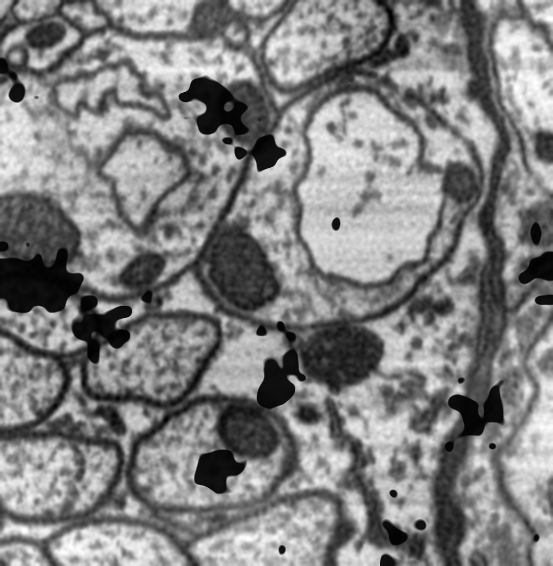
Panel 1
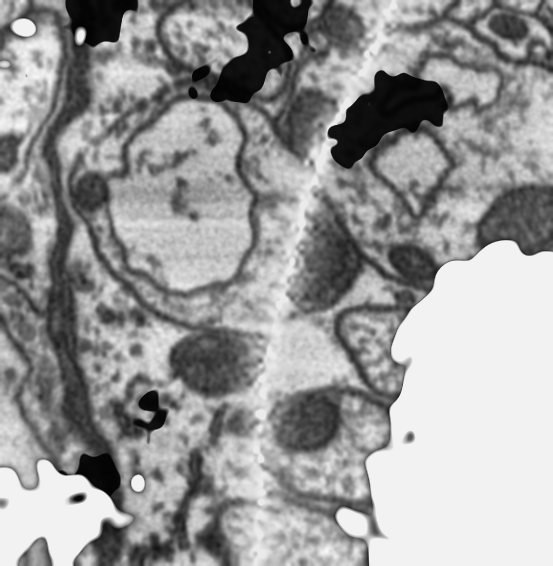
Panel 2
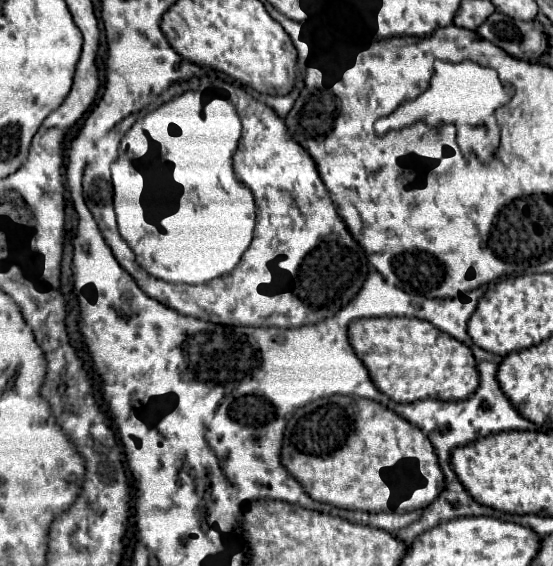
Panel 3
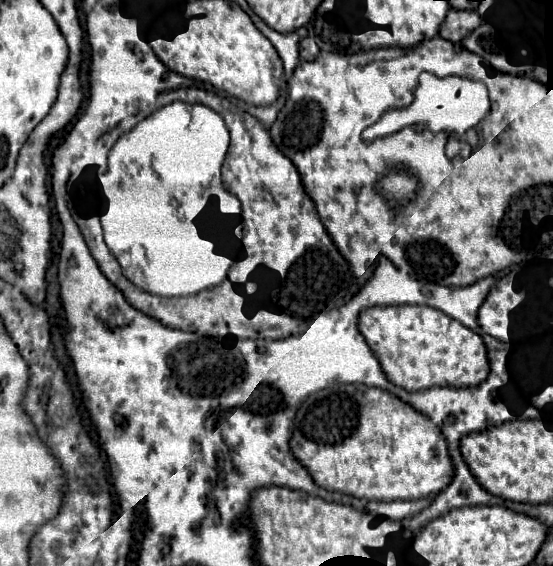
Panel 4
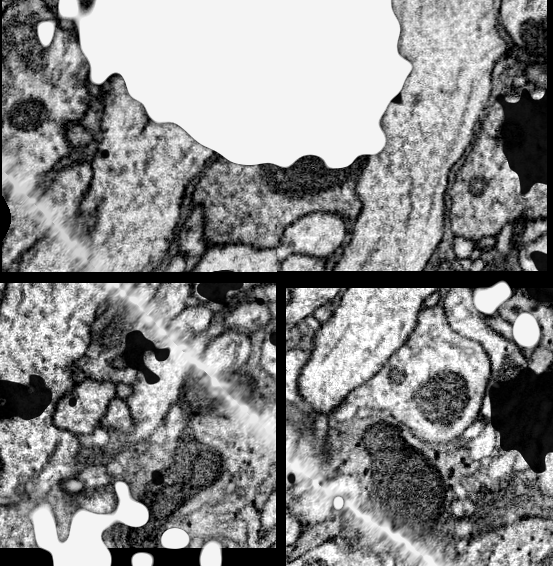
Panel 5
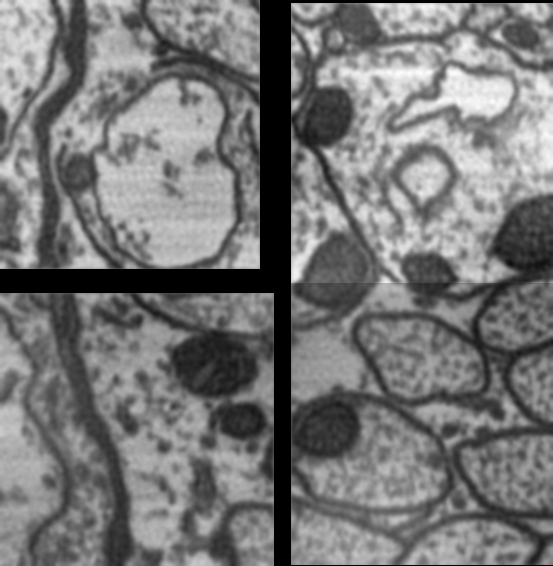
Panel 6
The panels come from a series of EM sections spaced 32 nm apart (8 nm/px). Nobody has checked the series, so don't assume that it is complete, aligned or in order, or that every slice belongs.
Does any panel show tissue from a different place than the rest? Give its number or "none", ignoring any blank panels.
5

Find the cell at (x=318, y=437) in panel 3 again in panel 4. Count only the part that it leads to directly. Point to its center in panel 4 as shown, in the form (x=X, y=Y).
(x=358, y=440)

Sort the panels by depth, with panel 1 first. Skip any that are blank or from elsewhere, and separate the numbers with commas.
1, 2, 6, 4, 3

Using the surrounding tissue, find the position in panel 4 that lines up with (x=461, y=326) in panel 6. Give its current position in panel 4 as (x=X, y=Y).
(x=460, y=315)

